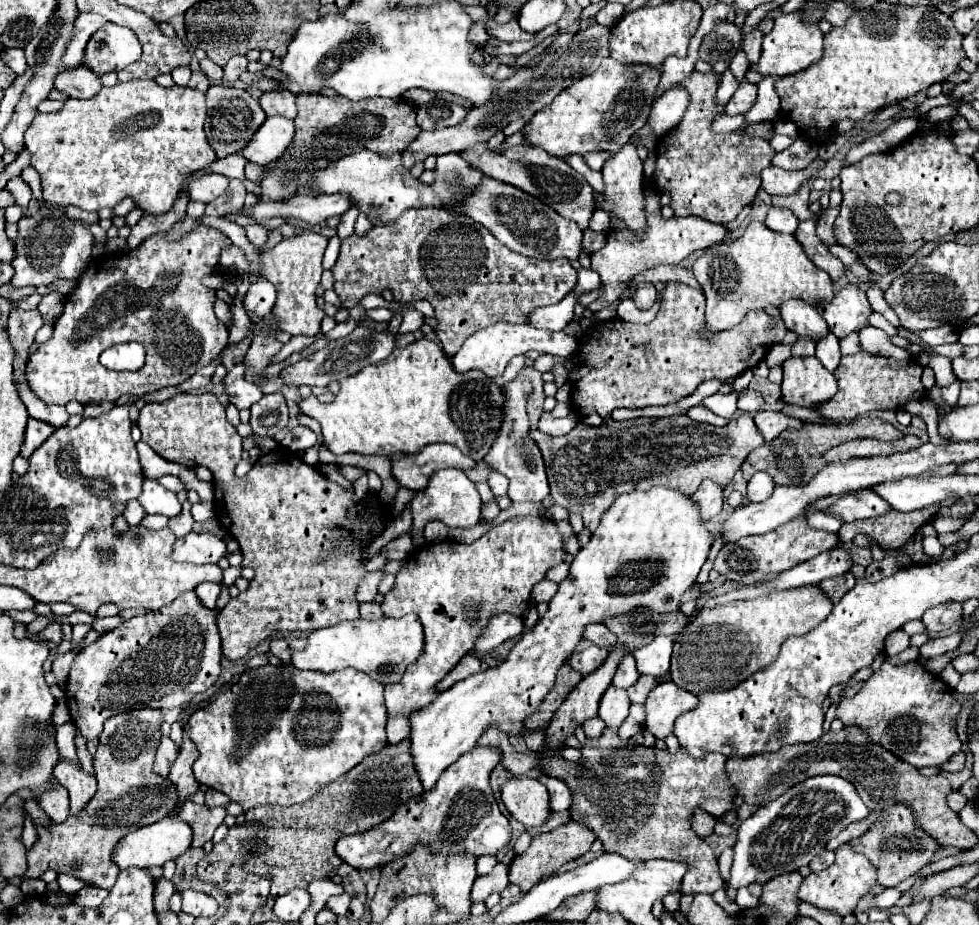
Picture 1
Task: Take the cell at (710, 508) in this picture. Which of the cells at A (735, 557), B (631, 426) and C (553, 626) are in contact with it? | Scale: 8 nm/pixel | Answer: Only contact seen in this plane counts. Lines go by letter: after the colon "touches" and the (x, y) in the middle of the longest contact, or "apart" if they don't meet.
A: apart
B: touches (705, 480)
C: touches (698, 510)

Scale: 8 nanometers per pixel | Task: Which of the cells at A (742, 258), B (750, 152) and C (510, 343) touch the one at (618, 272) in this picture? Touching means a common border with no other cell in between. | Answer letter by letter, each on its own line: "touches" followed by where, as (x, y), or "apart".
A: touches (718, 243)
B: touches (700, 218)
C: apart

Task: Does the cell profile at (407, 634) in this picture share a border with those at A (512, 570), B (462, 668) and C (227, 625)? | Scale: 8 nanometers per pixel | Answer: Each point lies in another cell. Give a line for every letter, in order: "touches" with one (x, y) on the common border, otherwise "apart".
A: touches (423, 642)
B: apart
C: touches (333, 624)

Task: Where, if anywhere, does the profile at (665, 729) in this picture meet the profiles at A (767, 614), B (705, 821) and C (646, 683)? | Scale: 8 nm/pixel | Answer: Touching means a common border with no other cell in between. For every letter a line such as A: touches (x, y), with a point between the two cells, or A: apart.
A: touches (683, 688)
B: apart
C: touches (650, 691)

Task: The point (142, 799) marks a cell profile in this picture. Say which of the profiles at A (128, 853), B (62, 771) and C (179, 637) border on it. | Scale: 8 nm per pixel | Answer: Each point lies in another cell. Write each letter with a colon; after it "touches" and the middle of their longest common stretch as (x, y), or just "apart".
A: touches (125, 836)
B: touches (89, 800)
C: touches (125, 712)

